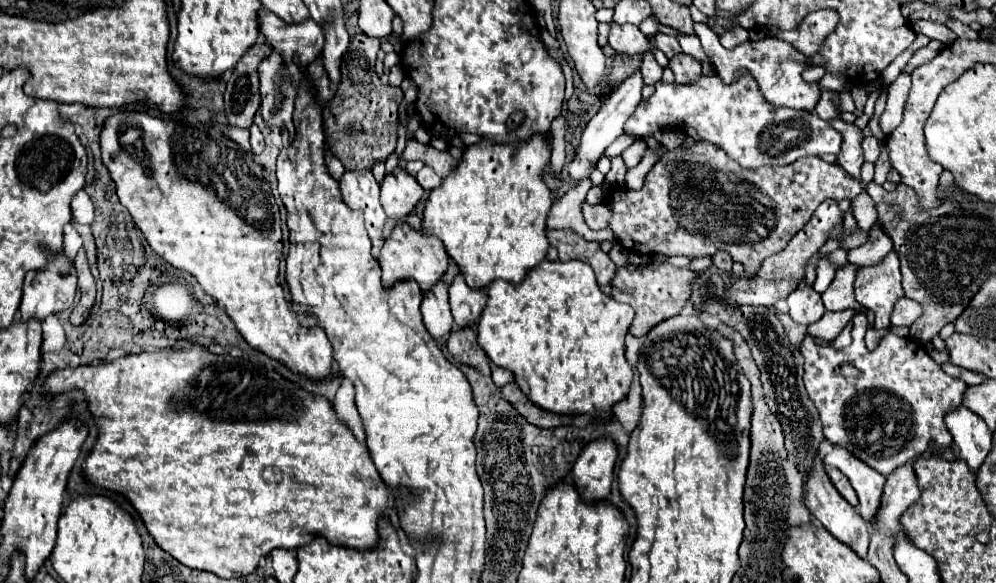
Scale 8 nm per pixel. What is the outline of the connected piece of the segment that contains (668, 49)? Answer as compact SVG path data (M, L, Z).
M656 33L656 35L654 35L654 45L656 45L658 49L662 49L668 59L682 51L680 45L678 45L678 39L672 37L672 35L664 35L664 33Z

